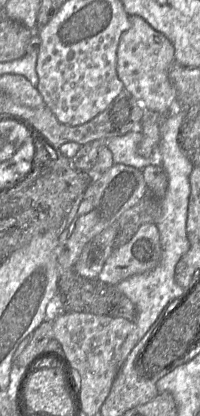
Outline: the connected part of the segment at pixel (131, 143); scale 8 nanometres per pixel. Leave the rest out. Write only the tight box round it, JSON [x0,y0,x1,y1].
[106,129,162,170]

